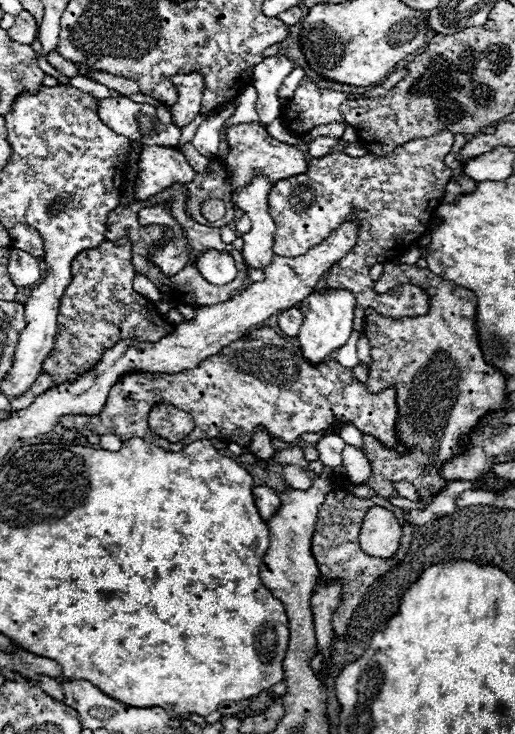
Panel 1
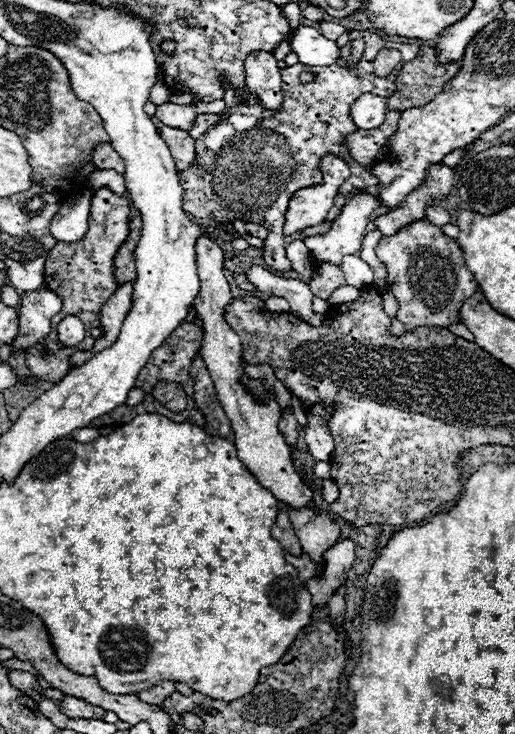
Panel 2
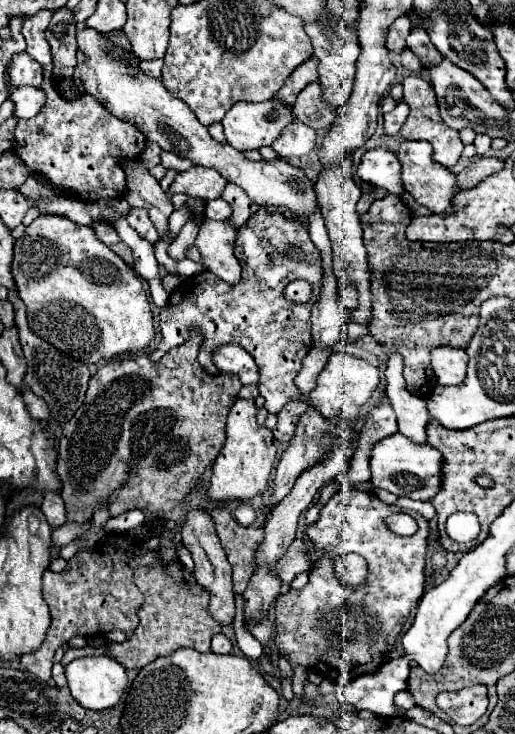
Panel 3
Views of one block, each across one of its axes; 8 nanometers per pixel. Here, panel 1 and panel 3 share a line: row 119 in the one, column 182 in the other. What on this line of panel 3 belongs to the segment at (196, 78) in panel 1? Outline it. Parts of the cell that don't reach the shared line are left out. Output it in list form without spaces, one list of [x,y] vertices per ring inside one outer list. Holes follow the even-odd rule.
[[[194,166],[186,172],[180,172],[174,182],[168,188],[168,194],[186,194],[186,196],[194,196],[194,198],[204,198],[204,200],[212,200],[212,198],[220,198],[222,190],[226,186],[226,180],[210,168],[204,166]]]

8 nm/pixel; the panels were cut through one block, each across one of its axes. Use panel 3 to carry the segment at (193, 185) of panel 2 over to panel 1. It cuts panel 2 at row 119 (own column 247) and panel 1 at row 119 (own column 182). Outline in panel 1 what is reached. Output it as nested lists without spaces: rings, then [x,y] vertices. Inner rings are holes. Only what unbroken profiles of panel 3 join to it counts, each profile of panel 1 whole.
[[[304,78],[294,96],[286,106],[282,106],[280,122],[286,130],[296,136],[310,132],[312,128],[328,122],[340,122],[338,106],[350,98],[350,92],[336,92],[332,88],[318,88],[316,82]]]

